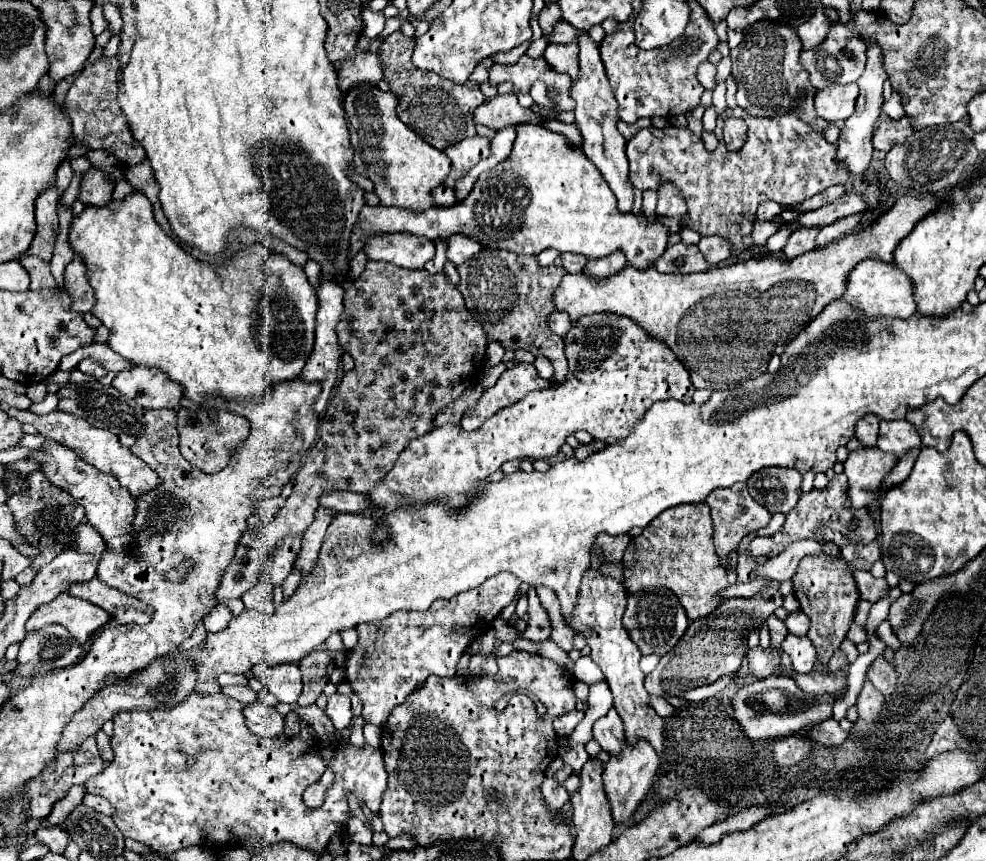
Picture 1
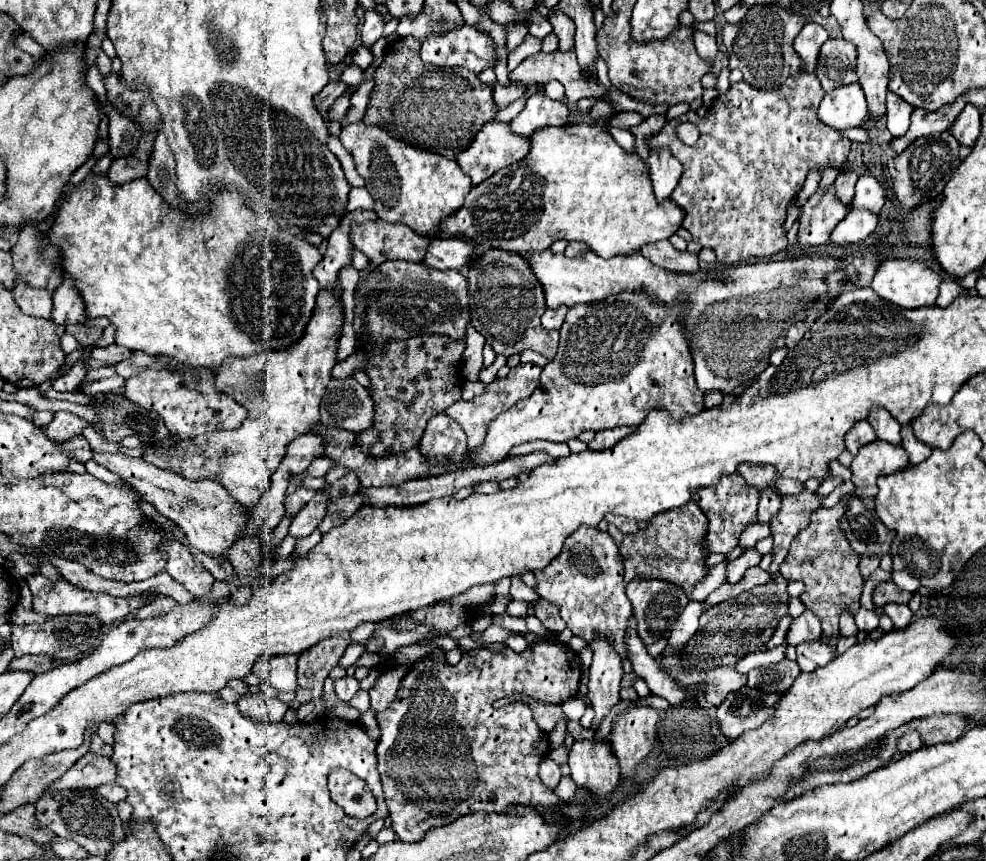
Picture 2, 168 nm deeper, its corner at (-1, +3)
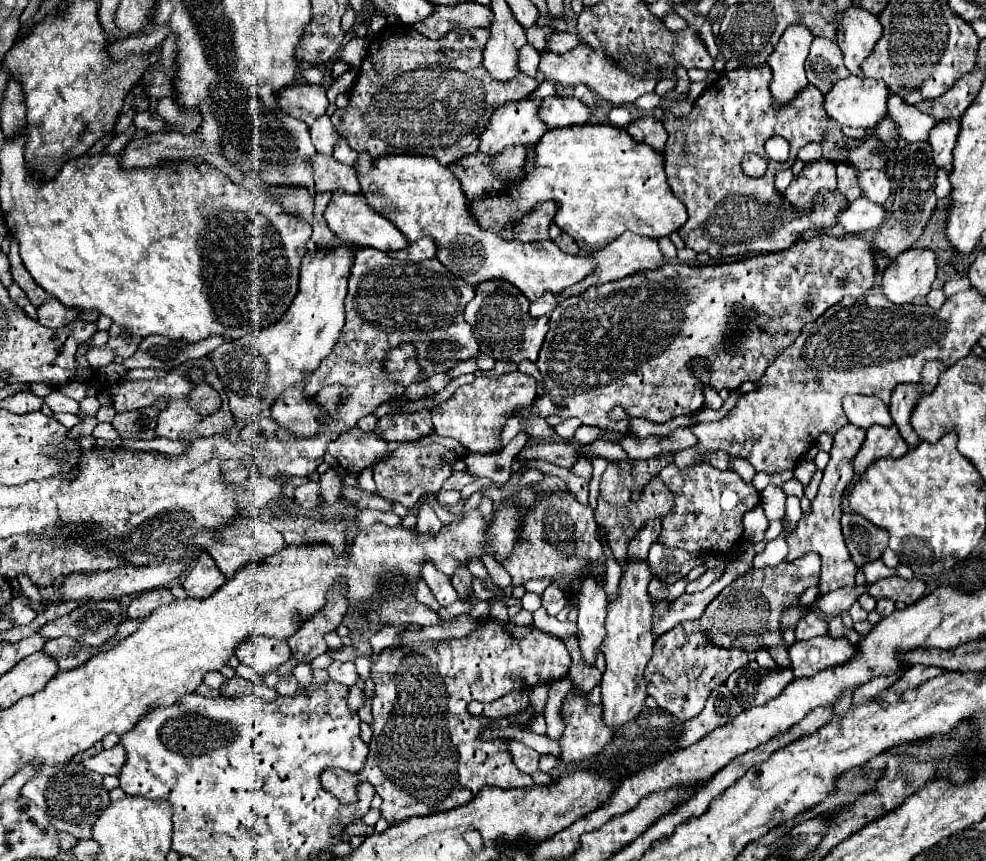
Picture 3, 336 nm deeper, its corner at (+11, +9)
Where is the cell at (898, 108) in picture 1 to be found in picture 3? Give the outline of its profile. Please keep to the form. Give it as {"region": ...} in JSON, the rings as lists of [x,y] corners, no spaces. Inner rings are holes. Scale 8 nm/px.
{"region":[[[890,95],[888,99],[888,117],[898,123],[898,135],[906,143],[926,141],[932,125],[936,125],[930,115],[918,111],[914,105],[906,105],[896,95]]]}

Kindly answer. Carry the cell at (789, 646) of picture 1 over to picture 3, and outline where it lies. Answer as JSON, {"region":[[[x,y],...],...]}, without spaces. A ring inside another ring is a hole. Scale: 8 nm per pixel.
{"region":[[[814,637],[808,641],[796,641],[790,645],[790,667],[794,677],[810,677],[828,665],[840,665],[840,661],[848,661],[852,657],[852,645],[848,639],[832,639],[832,637]]]}

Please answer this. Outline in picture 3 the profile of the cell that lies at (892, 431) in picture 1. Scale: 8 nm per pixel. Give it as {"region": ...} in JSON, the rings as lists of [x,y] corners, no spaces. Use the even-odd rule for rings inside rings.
{"region":[[[848,395],[844,399],[844,411],[848,415],[848,421],[858,427],[872,427],[872,425],[882,425],[890,427],[892,417],[888,413],[888,407],[878,399],[878,397],[868,397],[868,395]]]}

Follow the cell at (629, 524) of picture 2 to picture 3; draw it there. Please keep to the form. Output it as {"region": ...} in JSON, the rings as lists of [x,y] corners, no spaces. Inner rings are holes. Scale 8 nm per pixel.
{"region":[[[609,462],[601,476],[598,500],[604,500],[614,507],[624,507],[630,501],[631,493],[622,487],[619,469],[614,462]]]}

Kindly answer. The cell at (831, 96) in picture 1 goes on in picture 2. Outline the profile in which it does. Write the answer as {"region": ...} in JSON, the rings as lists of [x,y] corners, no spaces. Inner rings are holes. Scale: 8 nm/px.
{"region":[[[860,83],[844,85],[832,93],[826,93],[818,107],[818,117],[822,123],[836,131],[844,131],[848,127],[864,127],[872,119]]]}

